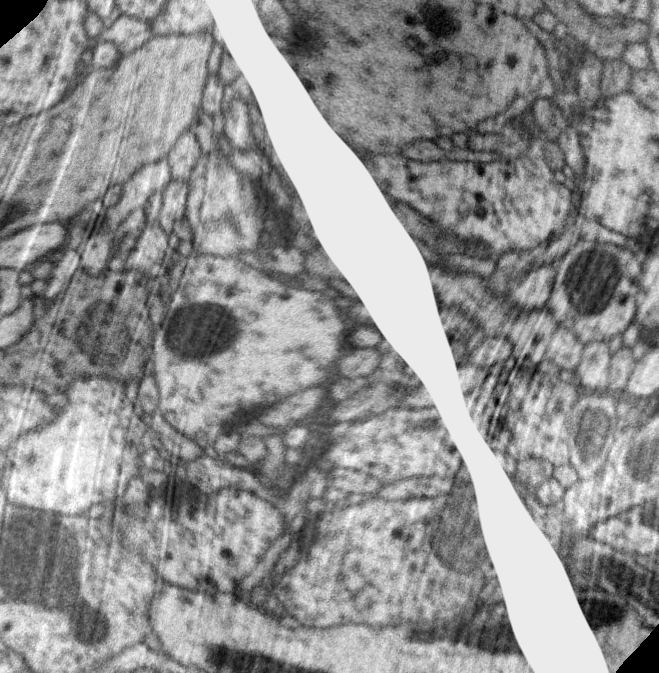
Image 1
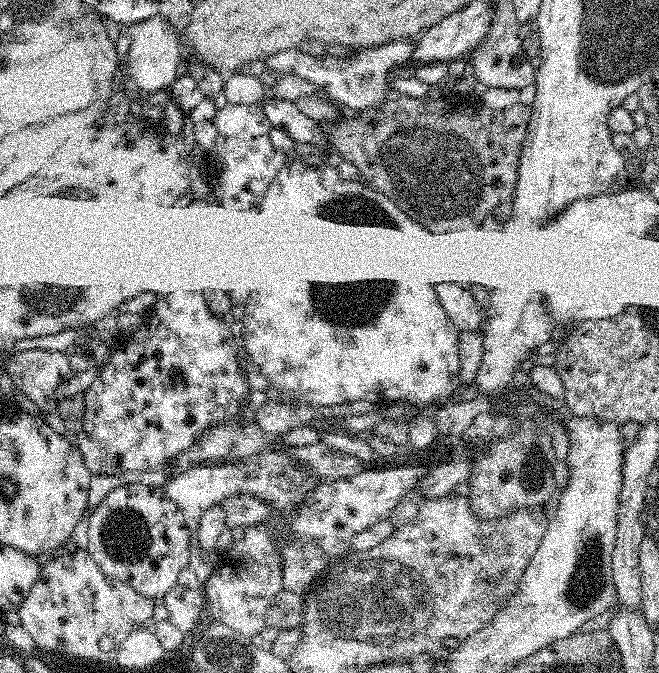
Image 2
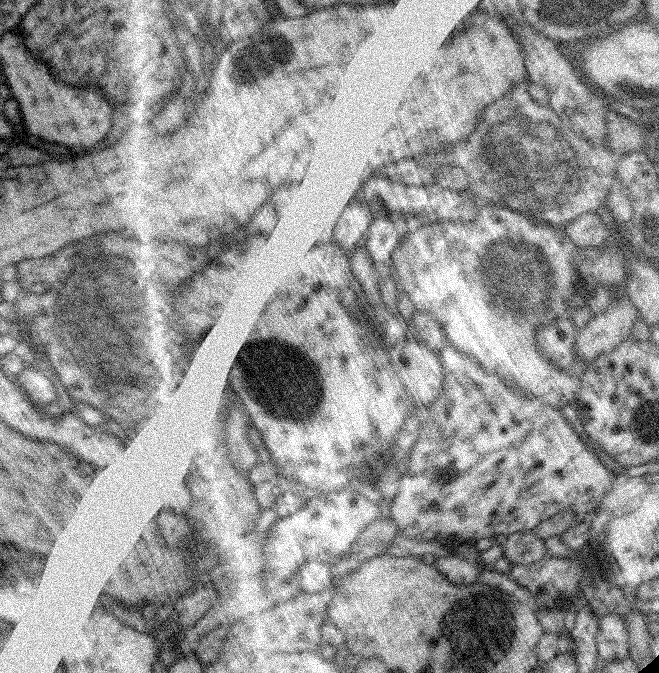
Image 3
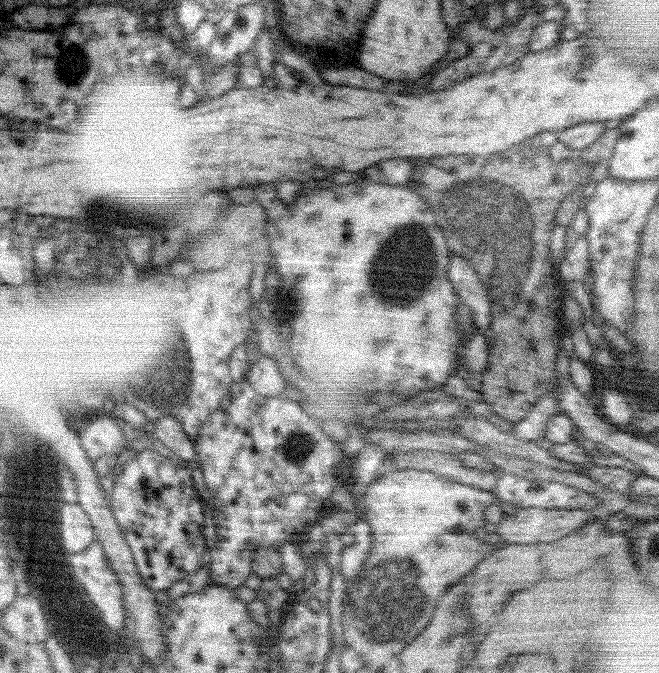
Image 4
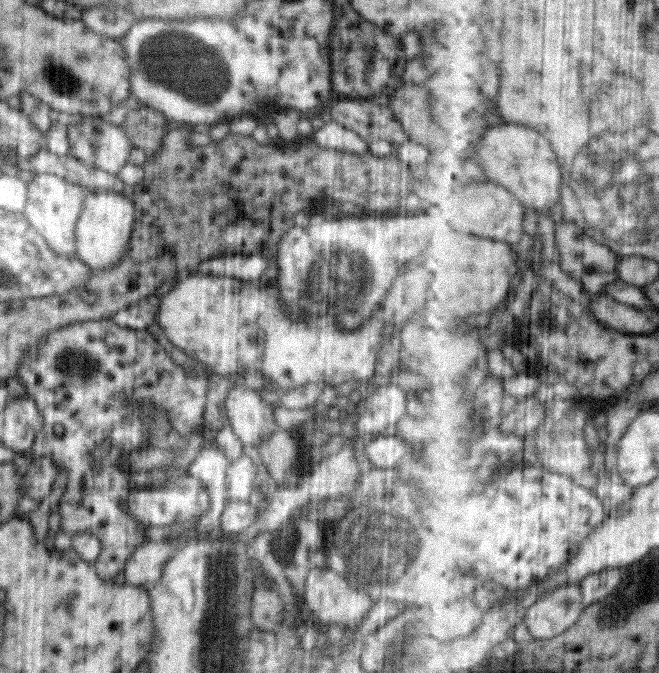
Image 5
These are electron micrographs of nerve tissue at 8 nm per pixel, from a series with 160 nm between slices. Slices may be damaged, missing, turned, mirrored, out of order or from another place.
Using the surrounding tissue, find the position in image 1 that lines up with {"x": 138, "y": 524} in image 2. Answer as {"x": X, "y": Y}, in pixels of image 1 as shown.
{"x": 589, "y": 289}

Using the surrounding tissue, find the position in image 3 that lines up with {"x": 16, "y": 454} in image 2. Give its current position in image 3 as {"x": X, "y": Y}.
{"x": 630, "y": 544}

